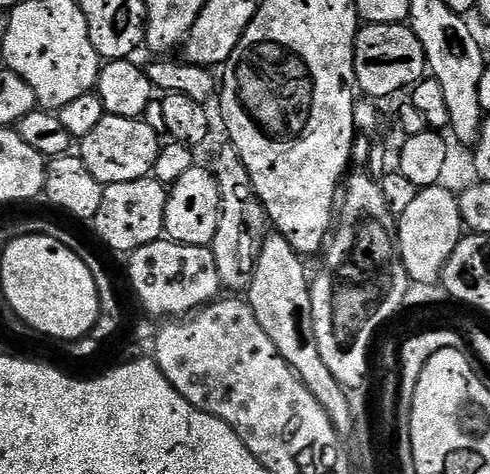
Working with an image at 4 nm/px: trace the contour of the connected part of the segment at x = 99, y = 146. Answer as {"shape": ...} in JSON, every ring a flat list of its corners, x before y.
{"shape":[[105,114,102,124,98,124,98,128,94,128,94,132,90,132,90,136,79,143,78,156,84,161,86,168,90,168,90,176,94,176,94,180,105,187,110,184,126,184,126,180,149,177,158,160,161,145,161,135,150,128,148,122]]}

